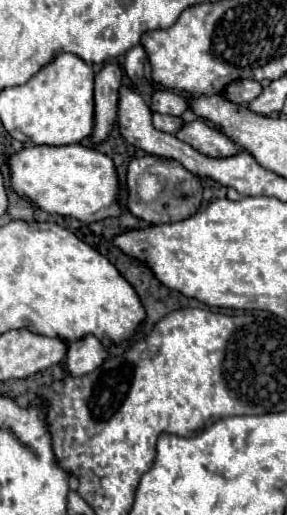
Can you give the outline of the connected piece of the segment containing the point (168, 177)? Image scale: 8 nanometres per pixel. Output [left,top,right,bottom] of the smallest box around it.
[127,157,203,223]

